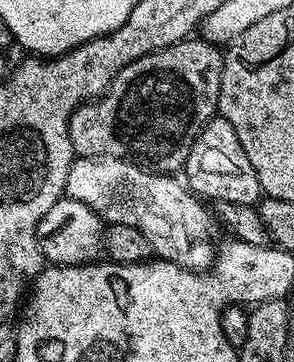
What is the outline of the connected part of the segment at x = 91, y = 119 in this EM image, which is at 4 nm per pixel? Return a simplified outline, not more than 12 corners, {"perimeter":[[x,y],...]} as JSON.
{"perimeter":[[220,45],[137,58],[71,113],[76,157],[178,173],[216,115]]}

